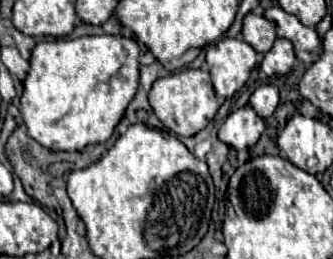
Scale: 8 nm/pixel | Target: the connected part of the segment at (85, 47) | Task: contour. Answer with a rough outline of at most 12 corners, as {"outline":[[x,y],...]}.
{"outline":[[122,35],[36,43],[20,113],[52,151],[106,143],[136,95]]}

